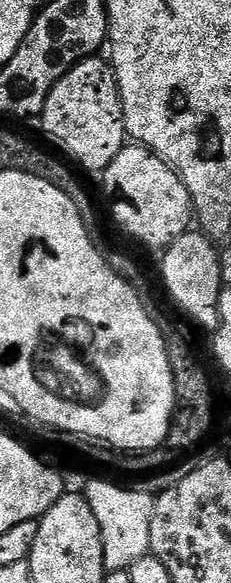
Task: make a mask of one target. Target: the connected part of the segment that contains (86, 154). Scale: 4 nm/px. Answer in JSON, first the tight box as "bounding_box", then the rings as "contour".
{"bounding_box":[44,57,126,173],"contour":[[[100,57],[84,59],[67,71],[58,82],[52,86],[52,92],[48,94],[44,102],[44,131],[77,163],[88,171],[102,173],[118,157],[118,153],[126,146],[126,132],[124,129],[124,110],[120,100],[120,90],[116,84],[116,75],[111,66],[104,63]]]}

